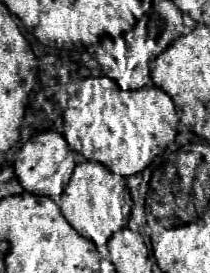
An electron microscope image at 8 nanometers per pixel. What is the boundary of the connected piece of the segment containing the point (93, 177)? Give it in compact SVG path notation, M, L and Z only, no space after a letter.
M83 161L83 163L75 165L73 175L59 199L59 209L61 209L63 217L69 221L69 225L83 237L91 239L97 247L105 245L107 239L117 229L127 225L131 207L133 207L133 201L125 187L123 177L111 173L97 161Z

